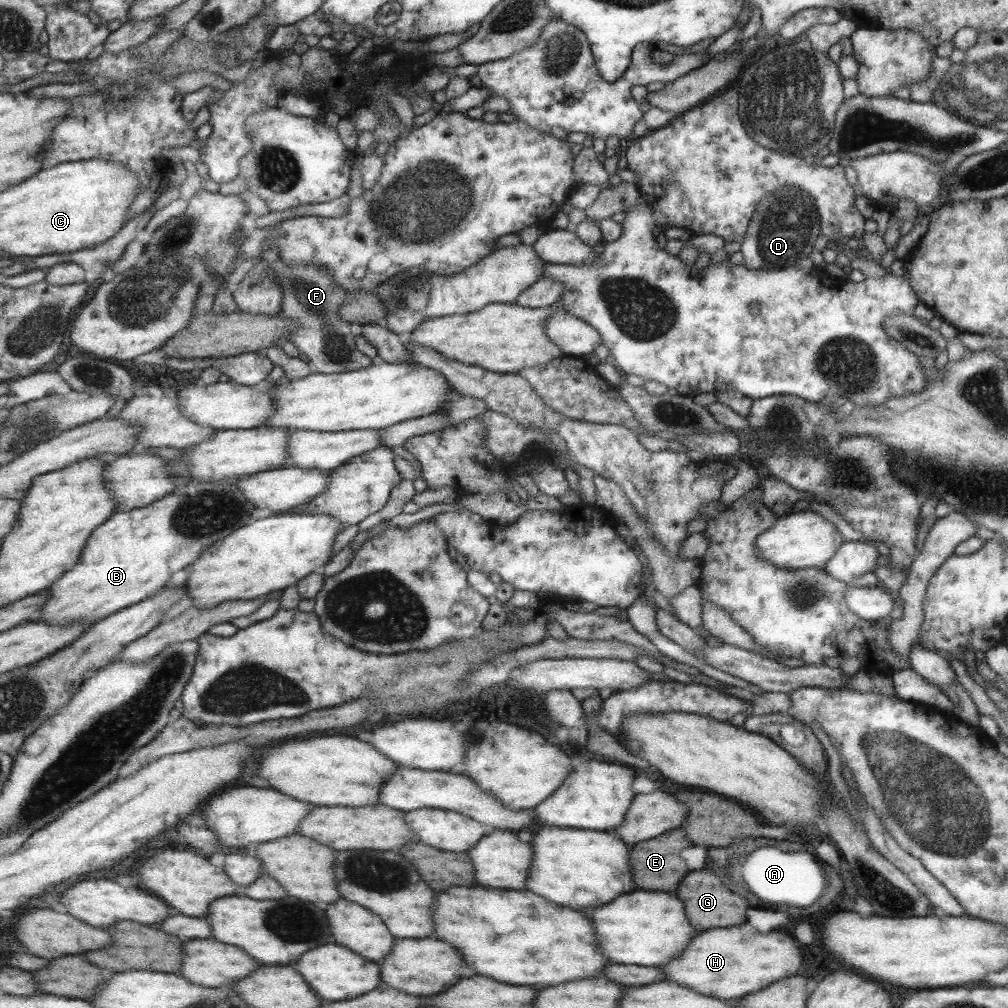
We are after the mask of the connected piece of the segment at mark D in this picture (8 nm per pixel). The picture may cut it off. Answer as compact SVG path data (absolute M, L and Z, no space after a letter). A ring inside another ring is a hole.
M784 186L781 192L766 193L752 215L740 252L749 269L785 269L808 257L820 235L820 217L814 197L798 187Z

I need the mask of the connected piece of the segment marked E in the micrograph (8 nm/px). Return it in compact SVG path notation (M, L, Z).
M681 826L671 831L666 831L664 834L656 836L656 838L635 843L631 852L631 865L634 866L633 874L637 880L637 888L662 890L662 892L675 894L678 885L684 879L684 875L690 872L688 864L680 854L684 848L692 845L692 840L688 838L686 830Z

